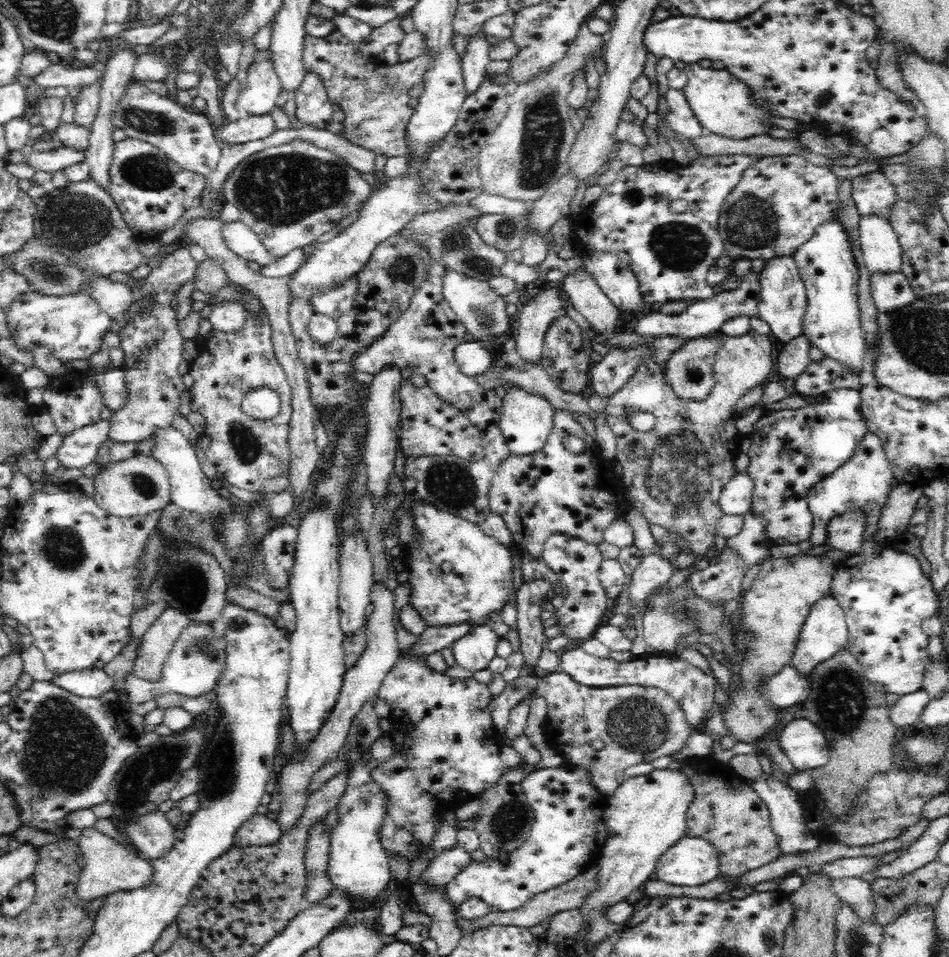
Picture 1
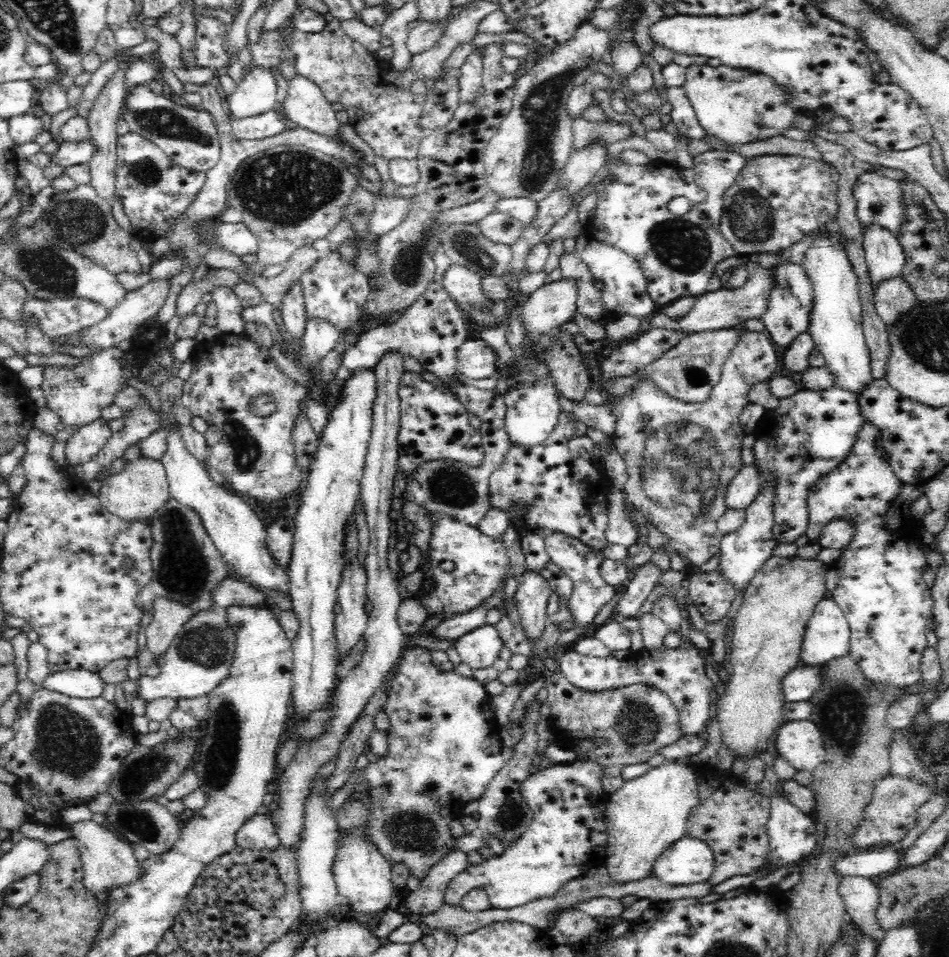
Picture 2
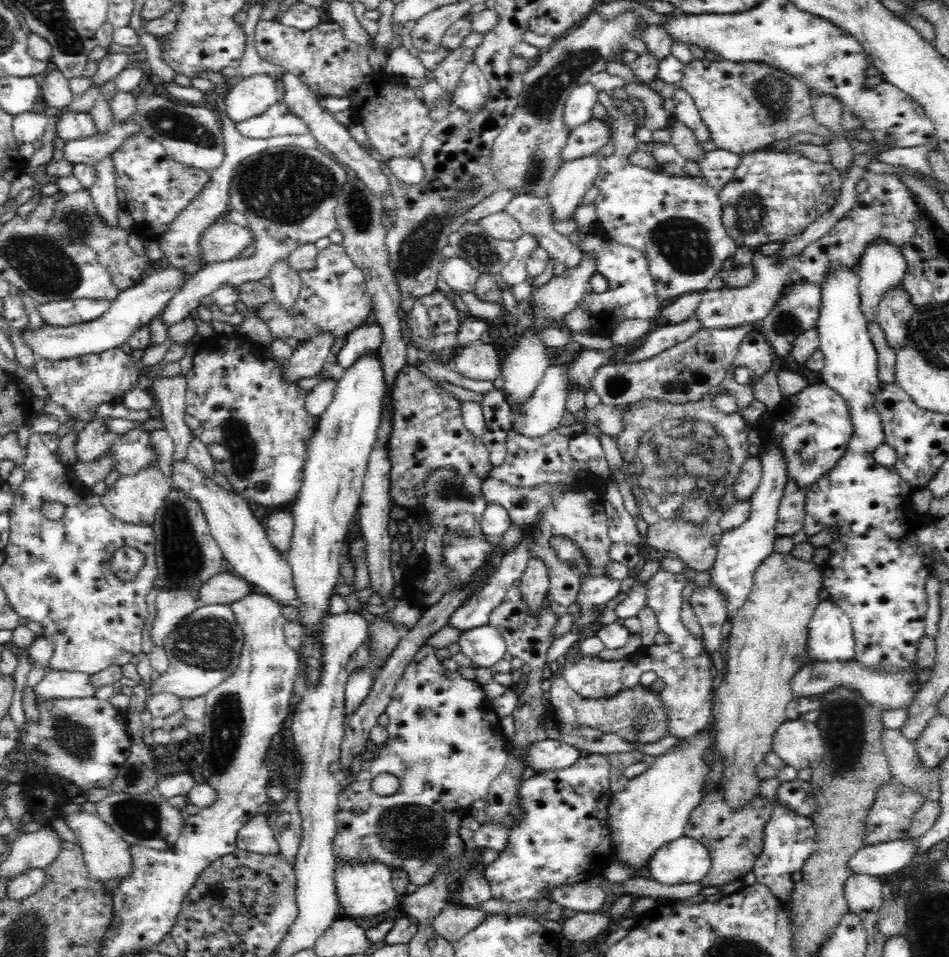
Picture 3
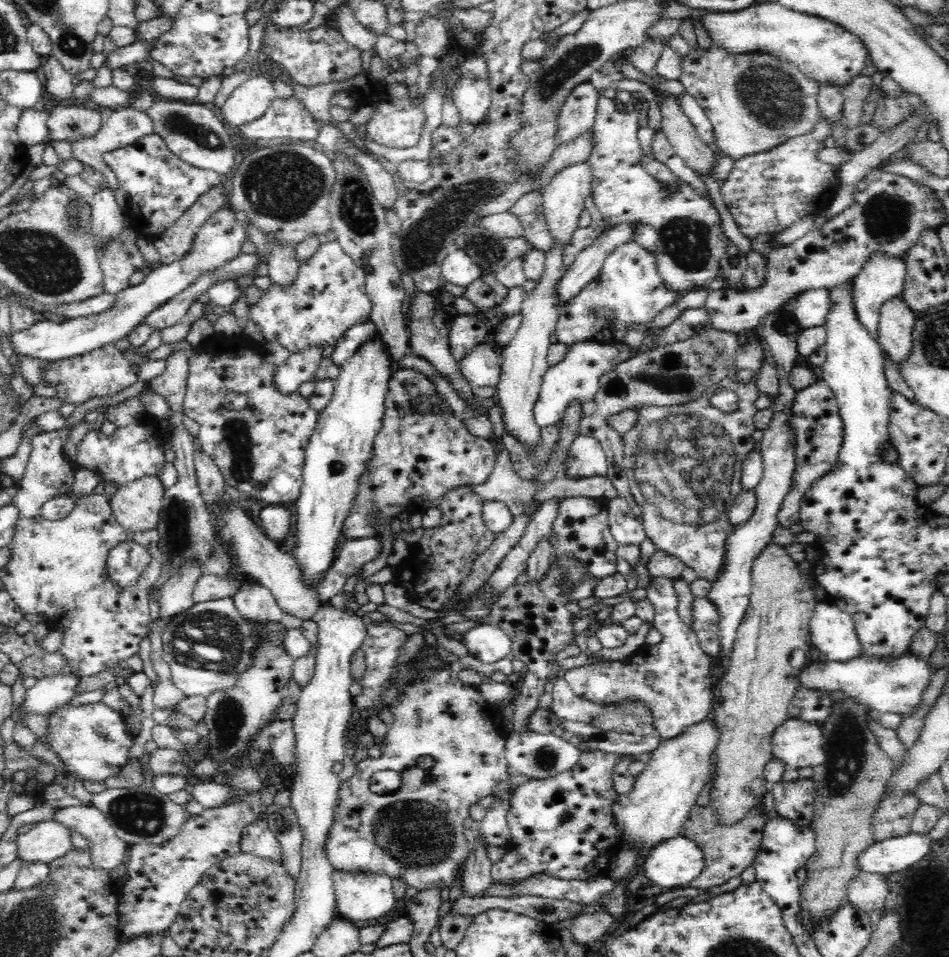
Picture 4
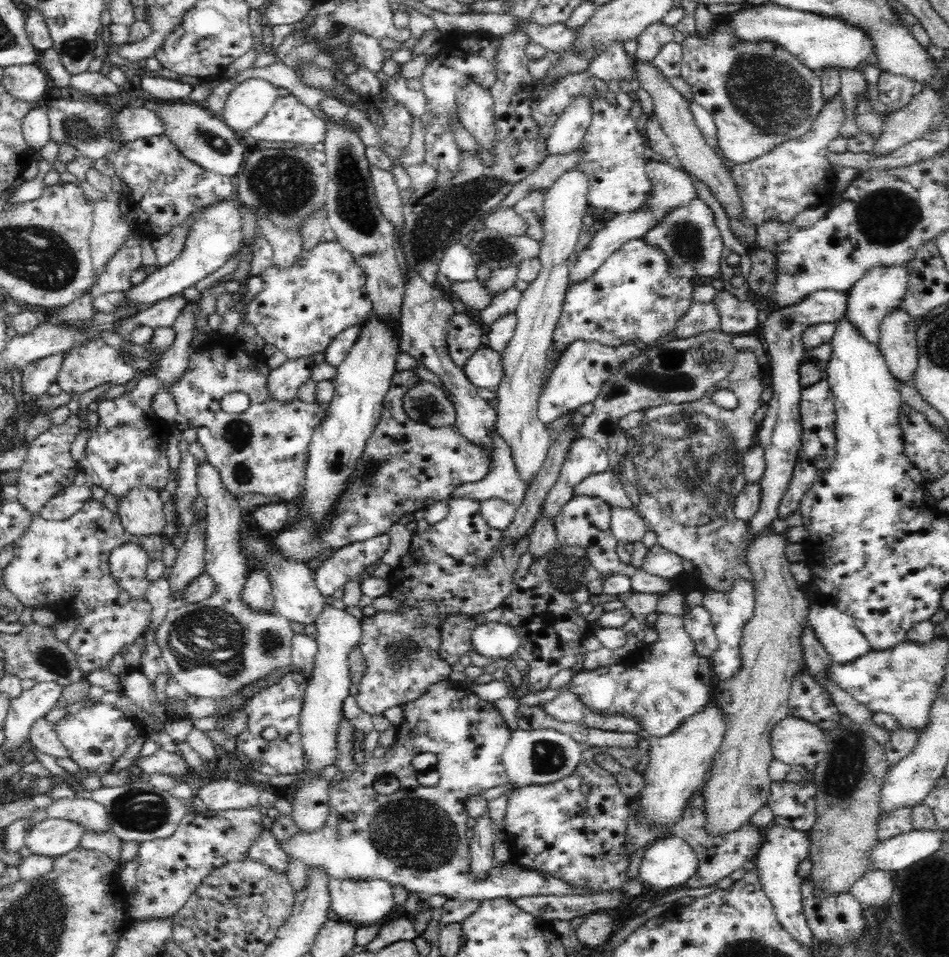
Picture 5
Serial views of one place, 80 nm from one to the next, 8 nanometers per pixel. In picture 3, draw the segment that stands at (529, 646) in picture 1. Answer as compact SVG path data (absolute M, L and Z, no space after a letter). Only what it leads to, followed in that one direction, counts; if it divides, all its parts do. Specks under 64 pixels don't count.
M536 557L531 558L519 580L522 601L530 607L530 611L534 615L537 615L543 605L546 593L548 593L550 582L550 574L546 565L544 565L544 561L536 559Z

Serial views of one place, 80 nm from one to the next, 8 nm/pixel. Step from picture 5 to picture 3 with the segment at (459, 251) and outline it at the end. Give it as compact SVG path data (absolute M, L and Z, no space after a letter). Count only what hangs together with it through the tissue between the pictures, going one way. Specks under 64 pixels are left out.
M460 256L446 259L442 263L439 277L458 294L472 293L481 273L476 271L468 260Z

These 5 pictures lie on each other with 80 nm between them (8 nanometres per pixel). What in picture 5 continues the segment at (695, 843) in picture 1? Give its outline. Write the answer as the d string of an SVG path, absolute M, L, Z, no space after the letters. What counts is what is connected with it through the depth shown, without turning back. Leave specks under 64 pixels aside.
M668 834L649 845L638 872L640 882L656 890L673 890L696 874L698 859L682 838Z

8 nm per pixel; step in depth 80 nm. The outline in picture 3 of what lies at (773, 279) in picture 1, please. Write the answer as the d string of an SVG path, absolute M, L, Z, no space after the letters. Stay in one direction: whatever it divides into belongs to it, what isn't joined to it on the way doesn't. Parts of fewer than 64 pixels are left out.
M799 280L792 284L779 299L774 309L760 322L758 332L761 333L772 347L774 356L780 360L790 358L794 340L802 332L806 332L817 326L822 307L822 290L814 283L806 283L806 280Z

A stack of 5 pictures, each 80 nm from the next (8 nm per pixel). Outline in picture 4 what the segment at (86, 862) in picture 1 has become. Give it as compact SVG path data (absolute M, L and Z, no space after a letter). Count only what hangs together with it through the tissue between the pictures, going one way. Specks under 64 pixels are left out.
M93 804L56 809L53 820L87 838L90 842L90 860L107 872L122 864L124 854L130 848L129 843L118 838L112 824Z

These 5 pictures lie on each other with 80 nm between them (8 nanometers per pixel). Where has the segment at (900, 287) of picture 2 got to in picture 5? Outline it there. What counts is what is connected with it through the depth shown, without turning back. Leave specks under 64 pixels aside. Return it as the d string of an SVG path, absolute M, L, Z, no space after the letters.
M900 308L888 312L881 325L878 344L889 371L896 380L914 385L914 374L918 368L918 321Z

